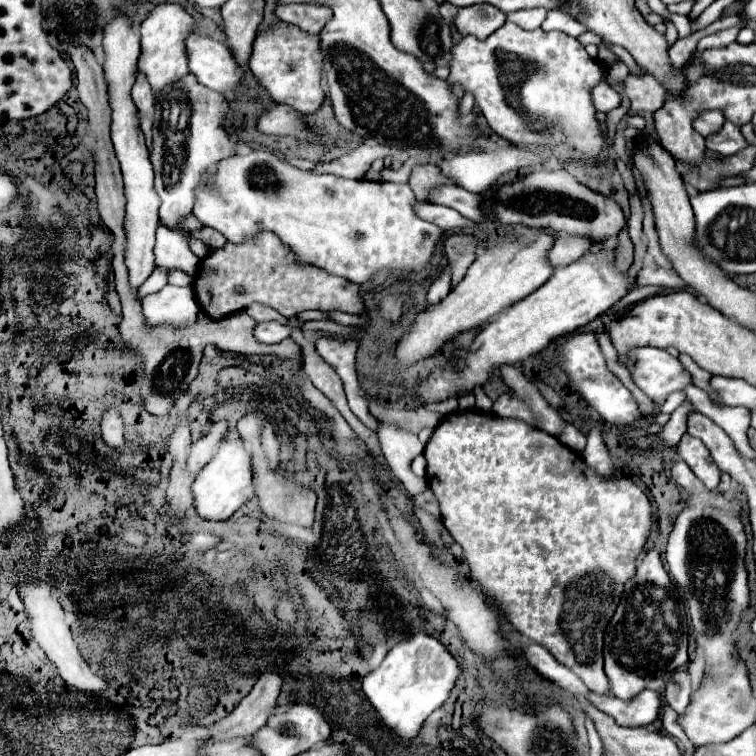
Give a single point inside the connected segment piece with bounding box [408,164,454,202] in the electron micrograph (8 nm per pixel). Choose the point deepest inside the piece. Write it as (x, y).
(424, 177)

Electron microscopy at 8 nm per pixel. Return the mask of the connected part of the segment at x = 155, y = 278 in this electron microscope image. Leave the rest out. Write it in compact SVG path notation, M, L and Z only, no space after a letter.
M154 270L149 278L140 286L138 298L142 301L149 294L158 292L168 283L168 274L166 271Z

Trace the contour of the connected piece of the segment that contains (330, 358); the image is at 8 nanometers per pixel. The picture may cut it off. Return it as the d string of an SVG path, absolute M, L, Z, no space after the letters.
M318 338L316 342L316 352L336 370L336 374L342 378L344 382L344 390L346 390L346 396L348 396L348 404L350 404L350 410L372 430L378 430L378 422L370 416L368 412L368 404L366 404L366 398L362 398L364 392L360 392L360 386L358 386L358 378L356 378L356 372L354 372L354 358L356 358L356 348L358 348L358 342L354 338Z

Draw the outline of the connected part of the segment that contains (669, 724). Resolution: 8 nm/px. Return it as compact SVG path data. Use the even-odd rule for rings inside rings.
M664 706L662 708L662 724L664 724L664 728L666 728L666 732L670 734L670 736L674 736L674 738L678 738L678 740L682 740L682 742L688 742L688 738L686 738L686 734L684 734L684 730L678 726L678 714L670 708L670 706Z

